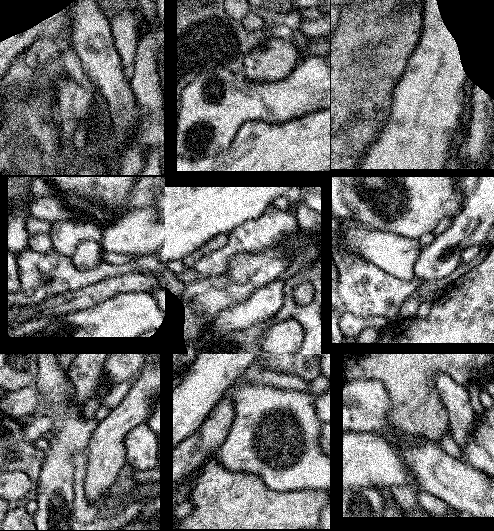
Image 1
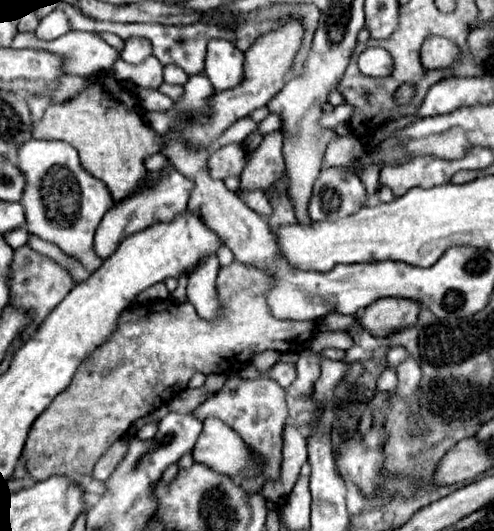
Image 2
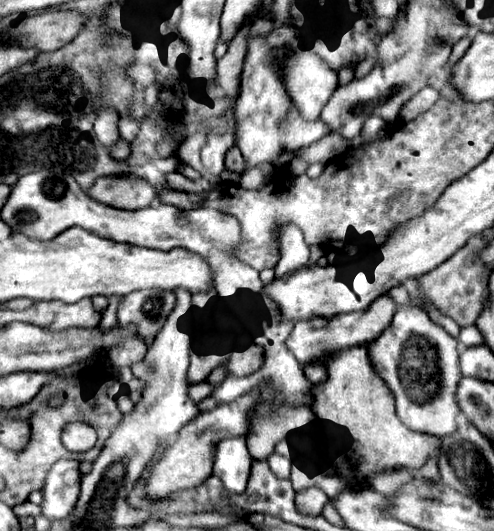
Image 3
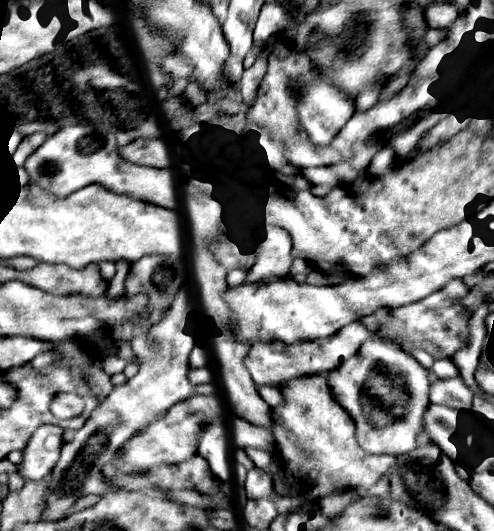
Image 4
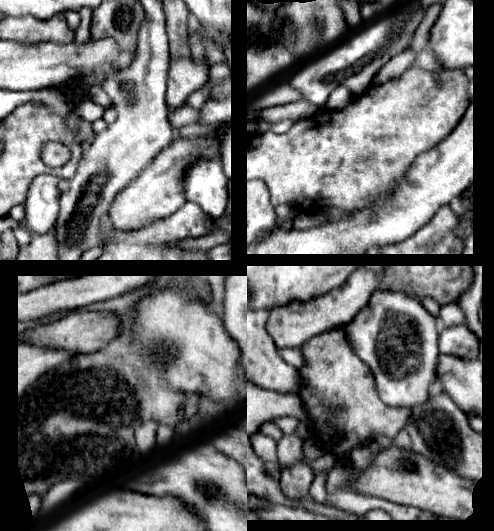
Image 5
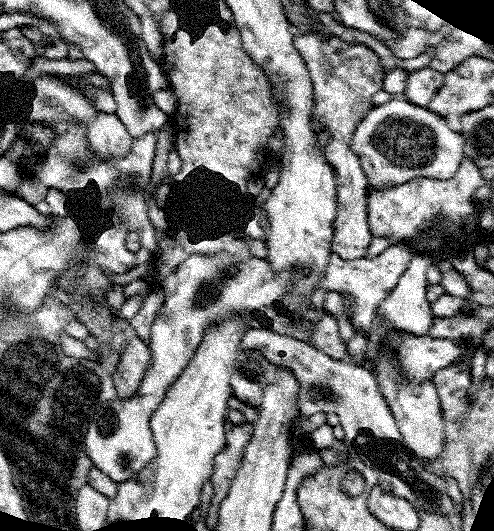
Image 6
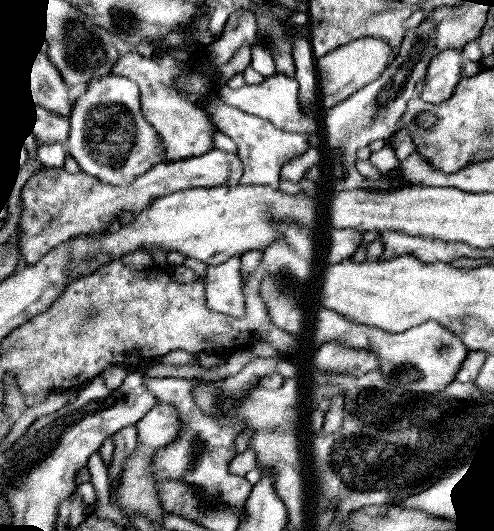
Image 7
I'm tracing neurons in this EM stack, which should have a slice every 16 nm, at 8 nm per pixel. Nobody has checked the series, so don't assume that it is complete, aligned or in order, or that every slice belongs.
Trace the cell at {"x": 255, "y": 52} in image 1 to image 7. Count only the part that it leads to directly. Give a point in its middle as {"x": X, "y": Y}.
{"x": 332, "y": 356}

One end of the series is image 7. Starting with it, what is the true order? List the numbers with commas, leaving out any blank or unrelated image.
7, 6, 5, 4, 3, 2, 1

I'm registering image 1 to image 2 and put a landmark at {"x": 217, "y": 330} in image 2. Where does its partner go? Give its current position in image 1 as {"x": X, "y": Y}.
{"x": 426, "y": 360}

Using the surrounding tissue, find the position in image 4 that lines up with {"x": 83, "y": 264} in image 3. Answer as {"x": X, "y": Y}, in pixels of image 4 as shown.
{"x": 93, "y": 225}

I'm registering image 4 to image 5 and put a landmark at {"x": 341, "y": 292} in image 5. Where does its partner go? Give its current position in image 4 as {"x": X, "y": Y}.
{"x": 329, "y": 340}

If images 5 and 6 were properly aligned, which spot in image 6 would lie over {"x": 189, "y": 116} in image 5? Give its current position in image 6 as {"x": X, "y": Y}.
{"x": 358, "y": 346}

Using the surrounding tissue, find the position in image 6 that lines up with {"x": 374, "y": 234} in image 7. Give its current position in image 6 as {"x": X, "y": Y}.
{"x": 250, "y": 418}

